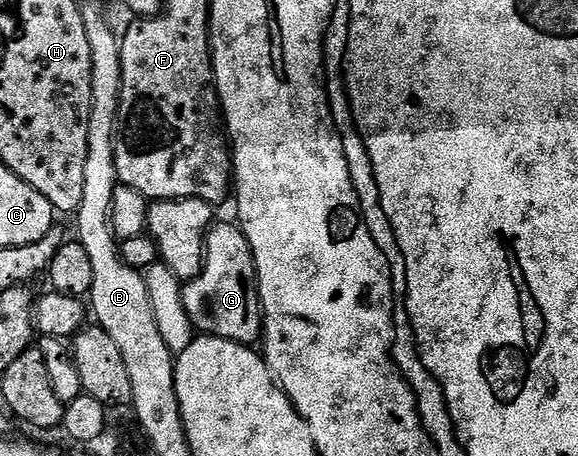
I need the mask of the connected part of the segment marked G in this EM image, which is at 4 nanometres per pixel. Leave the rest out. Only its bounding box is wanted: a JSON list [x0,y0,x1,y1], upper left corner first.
[183,221,263,344]

